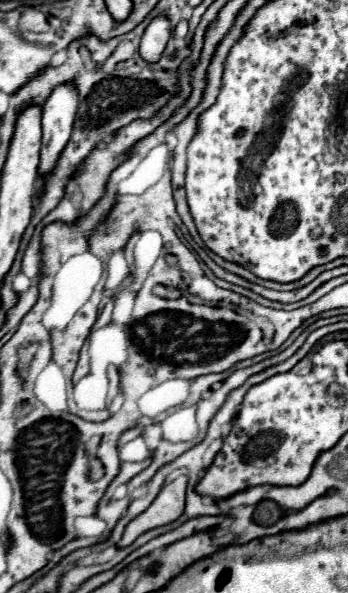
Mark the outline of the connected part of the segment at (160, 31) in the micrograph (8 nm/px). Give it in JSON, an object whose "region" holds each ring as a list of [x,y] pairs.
{"region":[[[166,17],[154,19],[144,31],[144,37],[142,37],[142,43],[140,43],[140,57],[146,63],[158,63],[162,53],[164,53],[168,39],[170,39],[168,19]]]}

